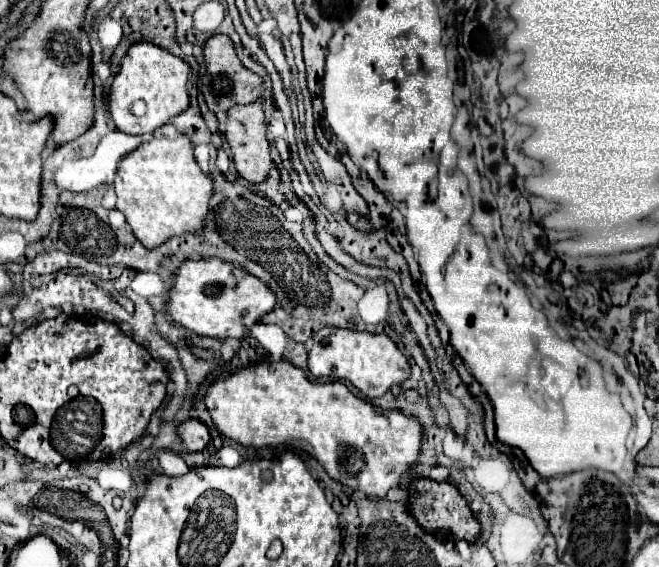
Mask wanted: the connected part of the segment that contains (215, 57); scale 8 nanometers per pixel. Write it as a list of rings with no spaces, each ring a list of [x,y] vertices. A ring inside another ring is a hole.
[[[211,35],[203,43],[203,57],[205,57],[205,77],[201,77],[201,93],[203,93],[203,99],[209,107],[209,111],[223,113],[231,105],[249,105],[249,103],[261,99],[263,79],[241,65],[229,37]]]

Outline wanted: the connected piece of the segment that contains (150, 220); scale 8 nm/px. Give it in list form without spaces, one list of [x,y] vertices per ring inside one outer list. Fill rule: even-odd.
[[[185,135],[177,139],[151,137],[121,159],[113,189],[117,193],[117,209],[125,215],[135,237],[145,247],[153,249],[173,235],[197,233],[187,231],[187,219],[175,219],[173,209],[201,209],[203,227],[203,219],[207,215],[205,209],[213,195],[213,181],[199,169],[193,157],[193,143]]]

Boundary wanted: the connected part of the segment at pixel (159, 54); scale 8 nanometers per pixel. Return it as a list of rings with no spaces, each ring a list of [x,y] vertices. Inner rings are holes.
[[[135,43],[125,53],[117,75],[109,87],[109,115],[115,127],[129,135],[149,135],[157,127],[169,123],[175,115],[183,113],[189,107],[189,93],[185,89],[189,77],[189,65],[171,55],[169,51],[149,45],[149,43]],[[137,101],[145,103],[145,113],[135,115],[133,107]]]

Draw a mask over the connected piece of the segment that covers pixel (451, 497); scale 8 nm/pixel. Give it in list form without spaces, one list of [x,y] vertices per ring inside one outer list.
[[[413,479],[409,483],[409,513],[417,519],[417,523],[431,535],[443,535],[445,539],[451,541],[469,541],[473,543],[479,537],[479,523],[473,517],[467,501],[461,497],[461,493],[457,491],[455,485],[451,485],[449,481],[437,483],[433,479]]]

